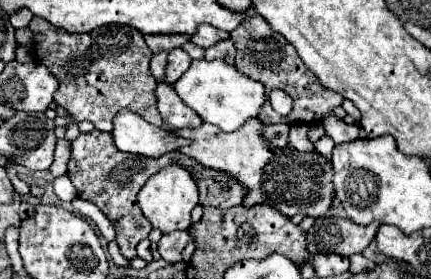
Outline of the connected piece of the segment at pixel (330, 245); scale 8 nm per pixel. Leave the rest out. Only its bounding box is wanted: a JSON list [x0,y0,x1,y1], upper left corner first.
[307,217,379,257]

